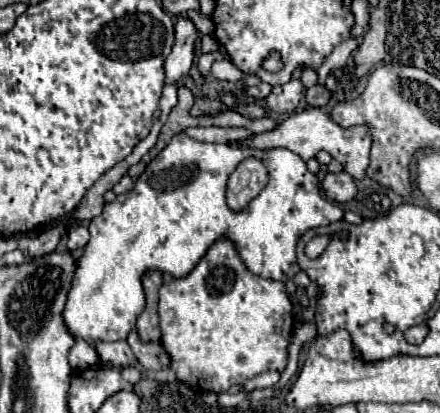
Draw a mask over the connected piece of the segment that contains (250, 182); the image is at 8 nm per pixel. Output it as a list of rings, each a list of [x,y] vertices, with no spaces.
[[[246,158],[228,178],[226,204],[232,212],[240,212],[268,184],[268,172],[258,158]]]

